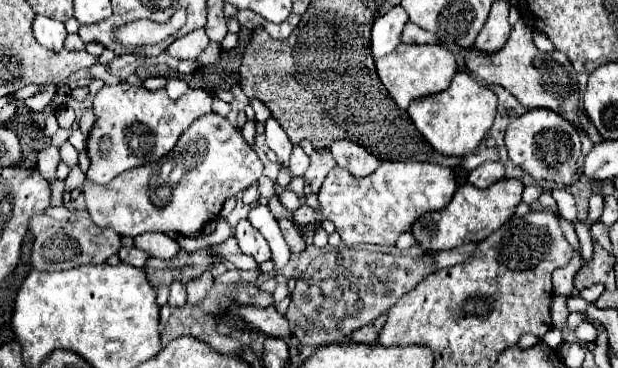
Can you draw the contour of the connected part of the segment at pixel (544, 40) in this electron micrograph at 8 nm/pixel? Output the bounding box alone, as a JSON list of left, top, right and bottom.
[533,29,554,52]

